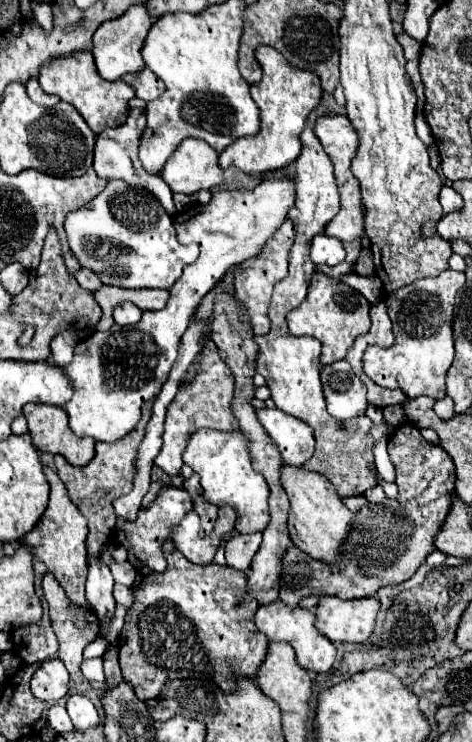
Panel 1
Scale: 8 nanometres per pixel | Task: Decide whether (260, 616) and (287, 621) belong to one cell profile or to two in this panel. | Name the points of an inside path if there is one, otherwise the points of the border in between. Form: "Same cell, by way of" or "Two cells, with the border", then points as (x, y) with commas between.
Same cell, by way of (273, 621)

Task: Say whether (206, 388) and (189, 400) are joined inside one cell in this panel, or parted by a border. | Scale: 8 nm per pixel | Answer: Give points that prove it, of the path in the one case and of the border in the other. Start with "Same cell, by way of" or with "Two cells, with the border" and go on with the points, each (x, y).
Same cell, by way of (198, 401)

